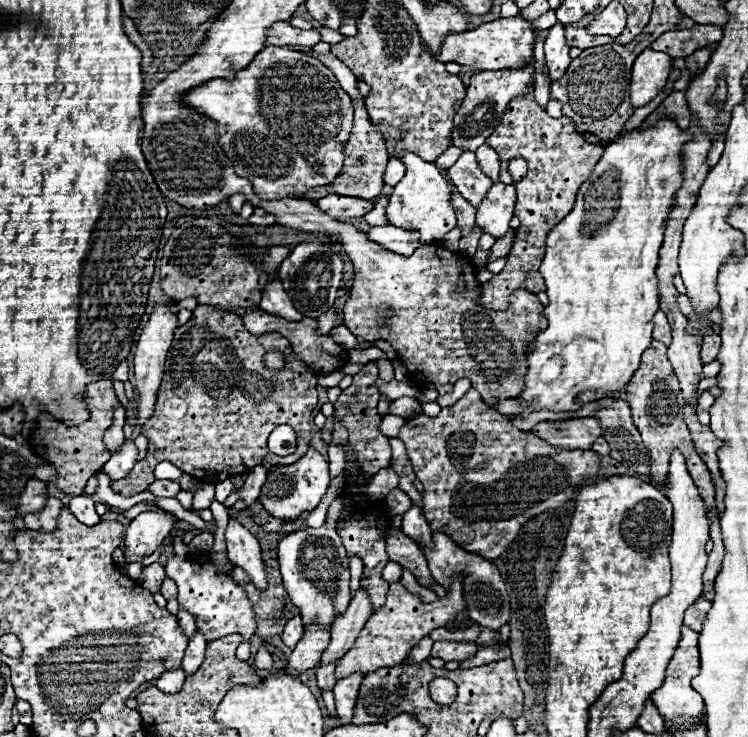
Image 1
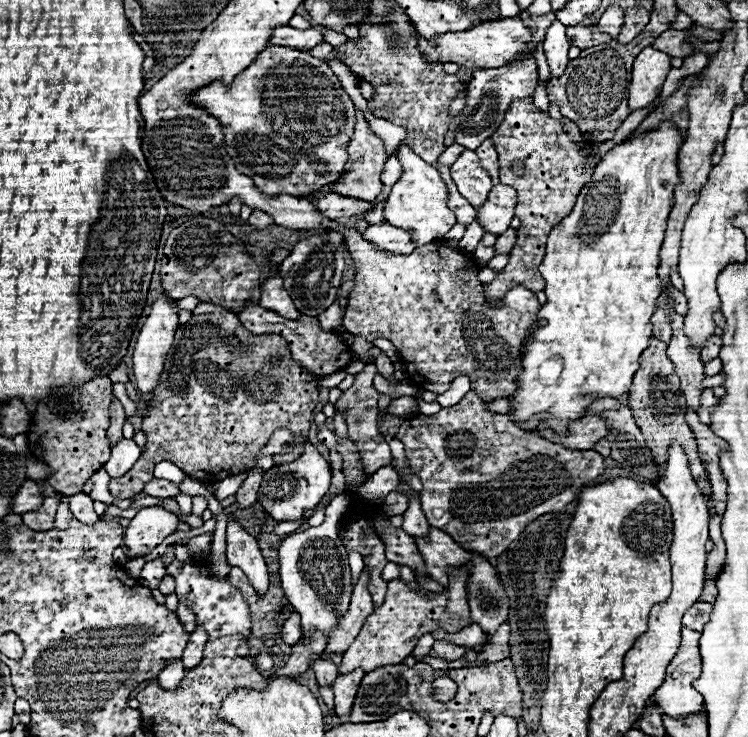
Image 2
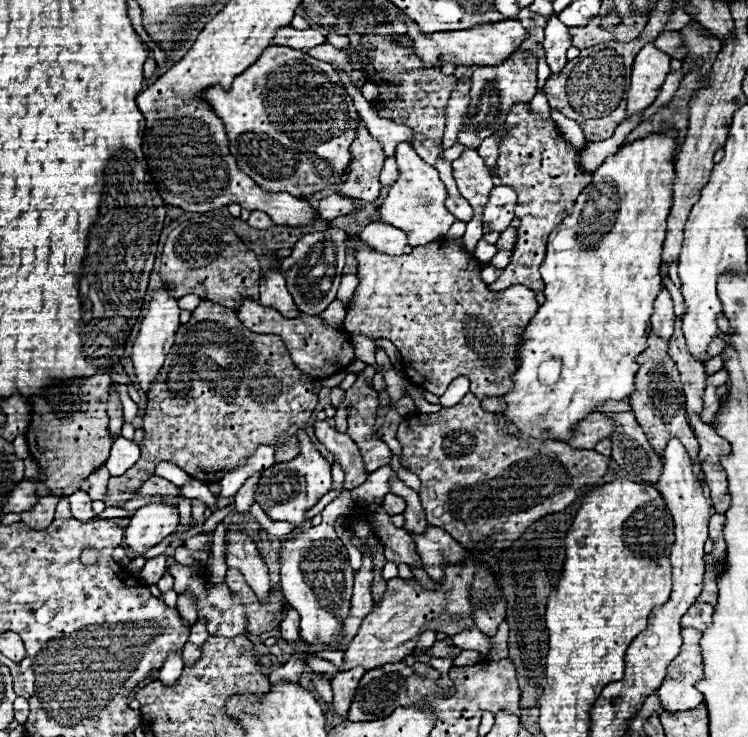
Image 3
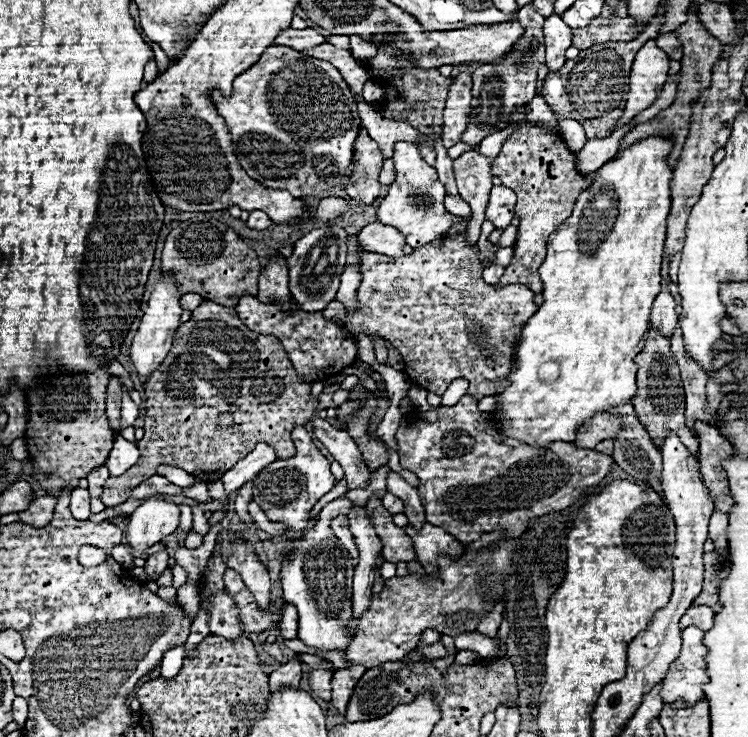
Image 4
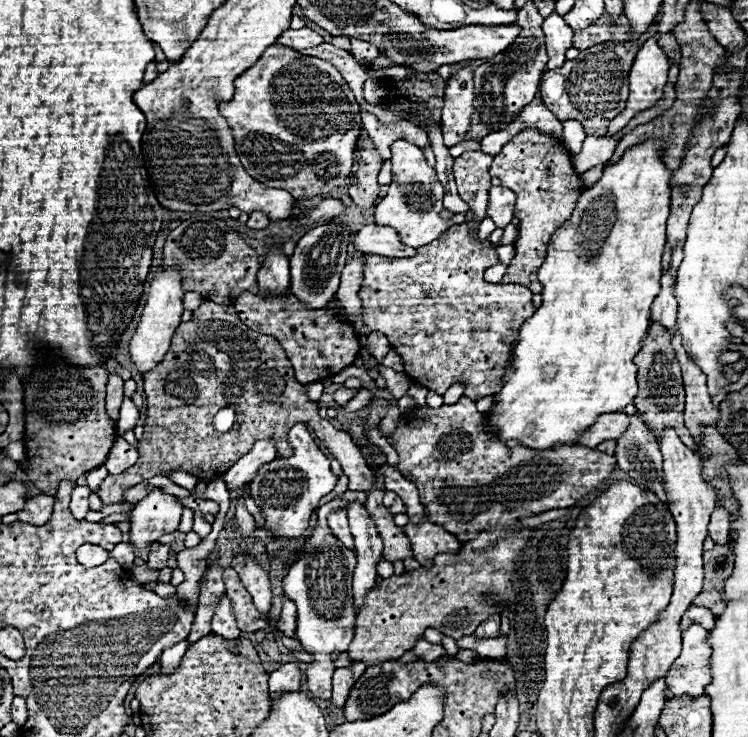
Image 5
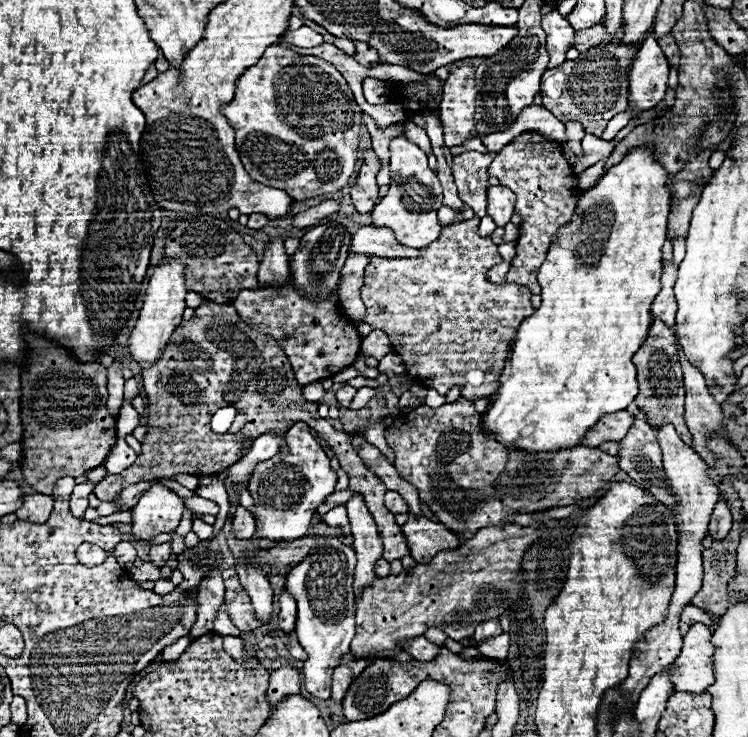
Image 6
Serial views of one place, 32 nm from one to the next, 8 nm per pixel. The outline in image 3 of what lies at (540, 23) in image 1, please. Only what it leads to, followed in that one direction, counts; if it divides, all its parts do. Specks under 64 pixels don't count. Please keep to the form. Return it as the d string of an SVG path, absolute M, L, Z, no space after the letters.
M522 8L518 14L518 20L528 30L528 40L522 42L522 48L512 56L512 60L506 60L500 66L474 70L470 78L470 104L464 114L464 126L458 132L458 142L464 144L466 148L476 150L484 138L492 136L494 132L498 132L498 128L502 128L506 120L506 112L512 108L512 104L528 102L536 94L536 86L538 86L536 84L536 64L538 64L538 58L544 56L542 40L544 40L544 28L546 28L548 18L552 18L552 14L538 16L530 12L528 8Z

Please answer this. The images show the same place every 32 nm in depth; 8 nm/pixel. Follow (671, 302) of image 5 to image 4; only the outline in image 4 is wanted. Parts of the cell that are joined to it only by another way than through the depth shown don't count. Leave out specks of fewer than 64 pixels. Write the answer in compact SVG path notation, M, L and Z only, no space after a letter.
M662 282L662 292L652 304L652 328L656 328L662 336L672 336L678 316L676 316L676 302L670 296L666 282Z

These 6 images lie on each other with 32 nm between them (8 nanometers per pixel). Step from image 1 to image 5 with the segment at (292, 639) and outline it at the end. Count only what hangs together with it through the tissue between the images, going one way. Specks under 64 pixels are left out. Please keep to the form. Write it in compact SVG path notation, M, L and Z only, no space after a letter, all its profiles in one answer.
M288 598L282 600L282 614L280 614L280 620L278 620L278 630L286 638L296 636L296 606Z

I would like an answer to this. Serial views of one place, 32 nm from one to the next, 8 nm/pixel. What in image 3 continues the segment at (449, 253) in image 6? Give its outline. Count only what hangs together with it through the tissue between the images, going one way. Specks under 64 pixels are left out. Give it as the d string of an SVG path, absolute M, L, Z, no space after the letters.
M348 234L348 238L358 262L358 286L342 322L346 332L364 334L370 340L390 340L404 360L406 378L436 396L442 396L448 384L458 376L470 378L470 392L480 400L504 396L504 392L514 388L512 376L518 370L518 346L522 342L524 328L540 308L532 290L517 284L494 296L480 280L482 264L476 260L474 252L466 252L466 248L460 246L460 240L438 240L434 244L418 246L406 256L388 256L370 248L358 234Z

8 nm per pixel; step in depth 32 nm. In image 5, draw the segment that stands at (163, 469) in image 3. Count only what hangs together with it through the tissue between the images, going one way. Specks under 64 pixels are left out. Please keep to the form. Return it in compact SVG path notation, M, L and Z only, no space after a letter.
M176 470L168 475L168 478L174 483L188 489L192 490L194 486L199 482L198 478L188 474L184 471Z

